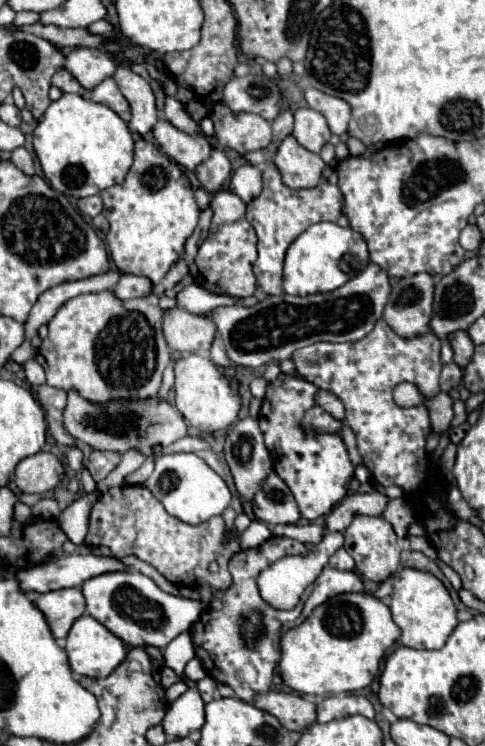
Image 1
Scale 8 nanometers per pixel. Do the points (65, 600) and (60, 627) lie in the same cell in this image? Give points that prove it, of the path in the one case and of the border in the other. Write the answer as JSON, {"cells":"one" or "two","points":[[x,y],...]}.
{"cells":"one","points":[[66,620]]}

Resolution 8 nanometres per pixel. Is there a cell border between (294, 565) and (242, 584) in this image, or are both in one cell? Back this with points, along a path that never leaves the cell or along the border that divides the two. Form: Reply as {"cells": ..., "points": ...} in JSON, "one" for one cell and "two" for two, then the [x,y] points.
{"cells":"two","points":[[302,602],[293,611],[277,610],[269,606],[267,601],[264,601],[260,595],[257,578],[273,562],[285,556],[306,554],[309,546]]}

